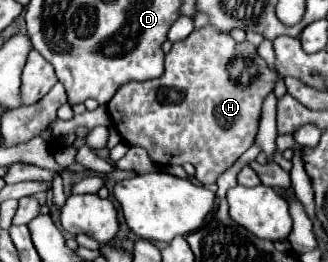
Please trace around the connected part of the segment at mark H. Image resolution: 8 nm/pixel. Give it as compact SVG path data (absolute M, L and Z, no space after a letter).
M206 24L188 38L174 42L166 54L166 72L160 78L124 84L108 102L108 112L124 142L144 148L152 162L162 166L190 162L196 168L196 178L208 186L254 144L262 118L262 102L274 90L276 80L276 72L258 56L254 44L236 42L230 34L222 34Z

